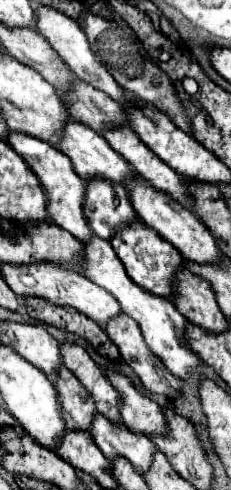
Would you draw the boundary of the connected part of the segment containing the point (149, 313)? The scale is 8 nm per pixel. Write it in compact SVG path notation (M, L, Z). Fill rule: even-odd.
M92 237L92 243L86 243L84 249L88 251L88 271L82 271L92 283L104 287L108 293L112 293L116 297L116 301L120 303L122 311L126 315L130 315L142 329L142 335L148 343L148 347L162 359L162 363L166 365L166 369L176 375L178 379L190 379L190 375L202 367L202 359L188 347L188 339L184 335L188 319L176 309L174 303L168 303L168 299L160 299L140 287L136 287L136 283L132 283L132 279L128 279L122 261L118 259L118 255L114 253L110 241L104 241L100 237Z

